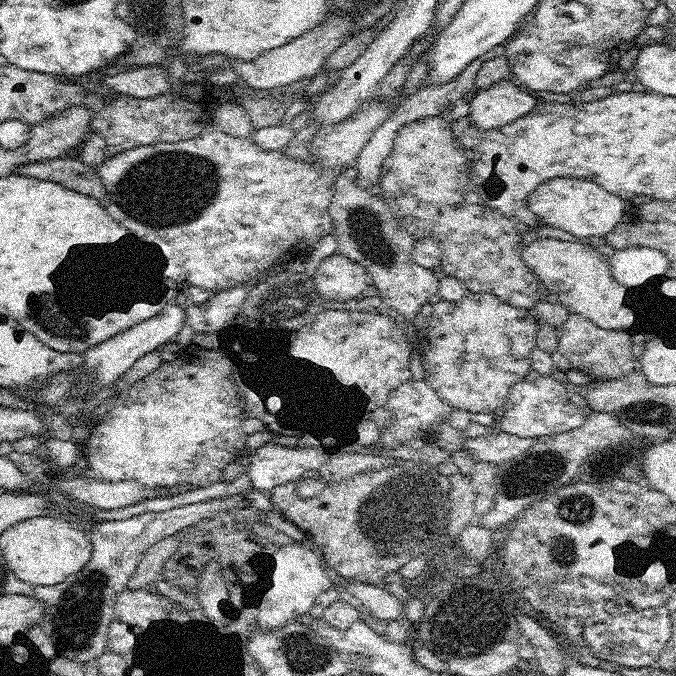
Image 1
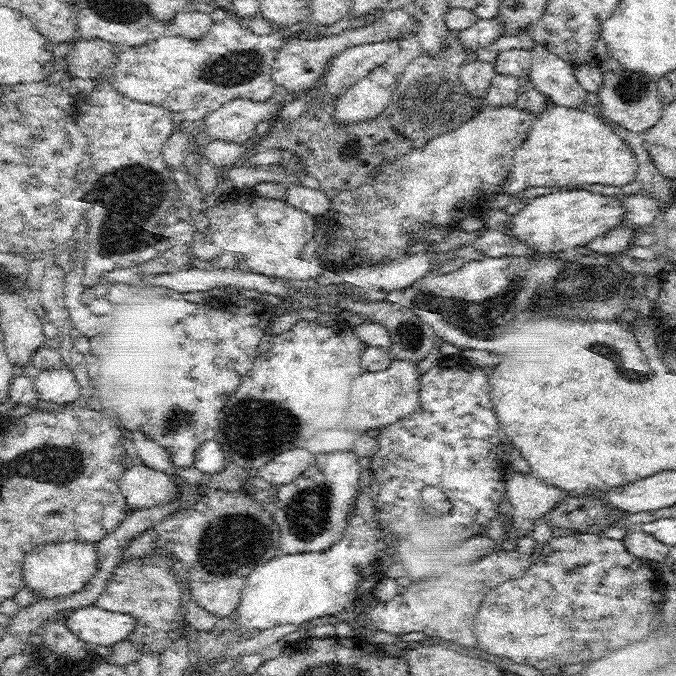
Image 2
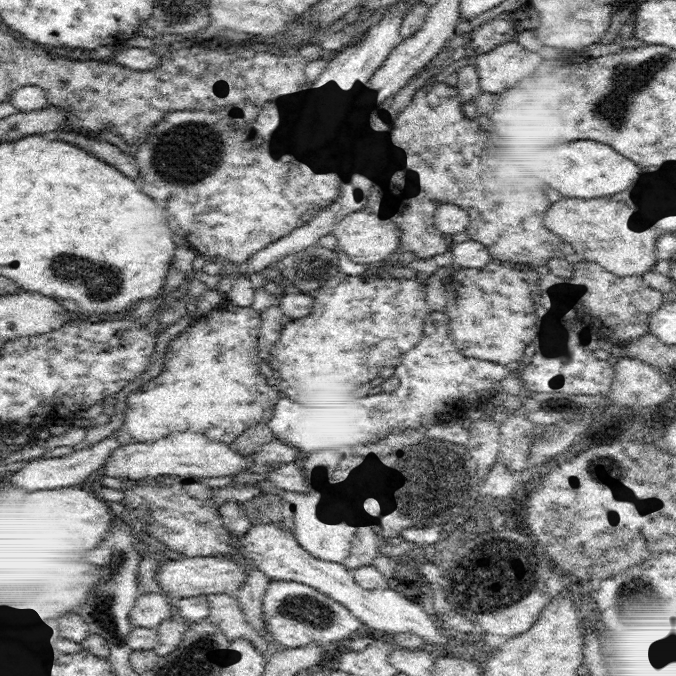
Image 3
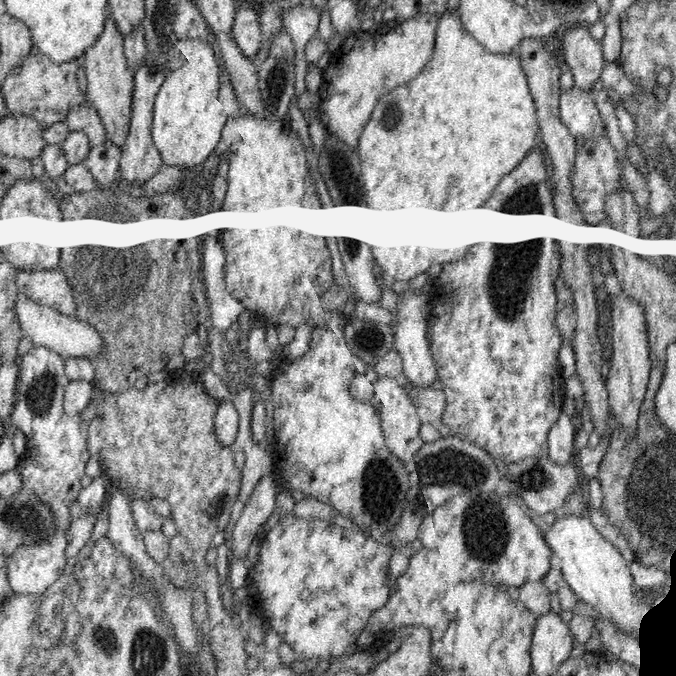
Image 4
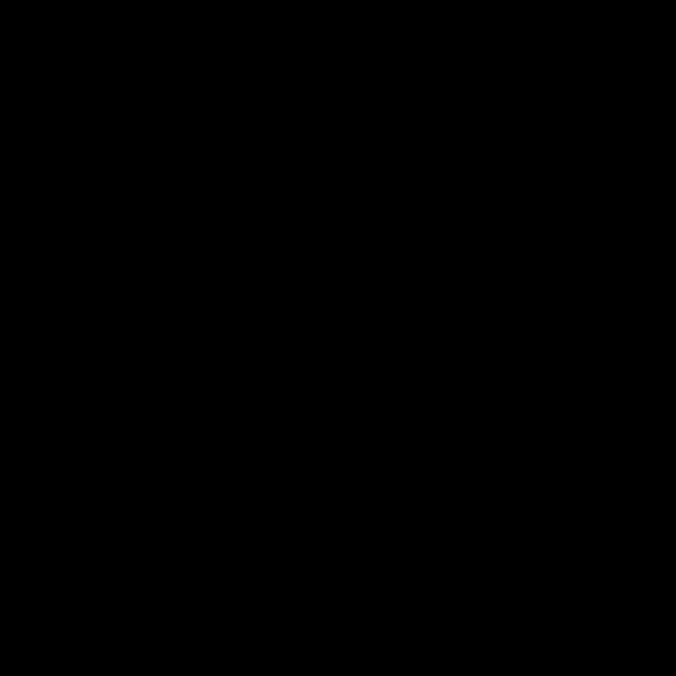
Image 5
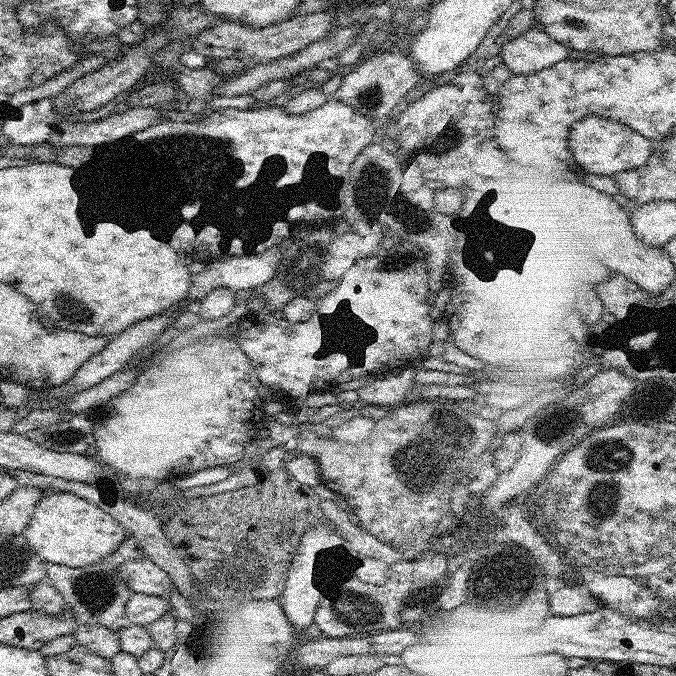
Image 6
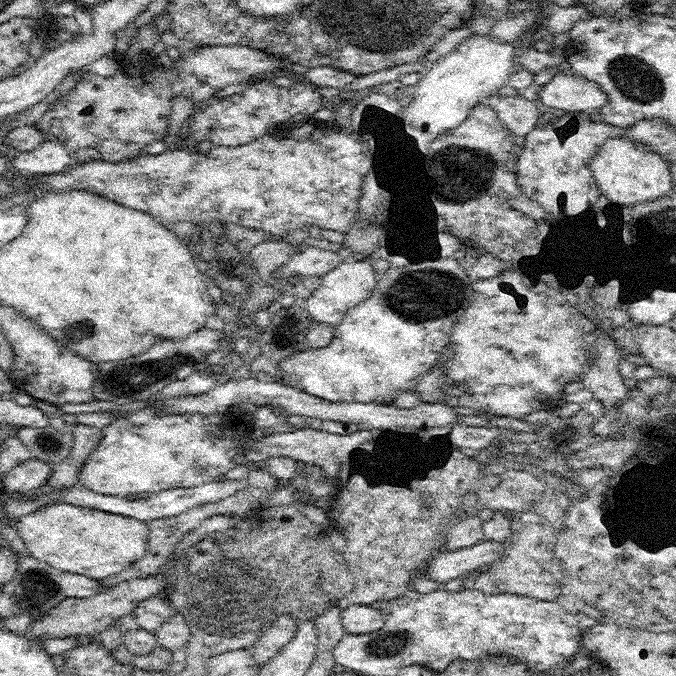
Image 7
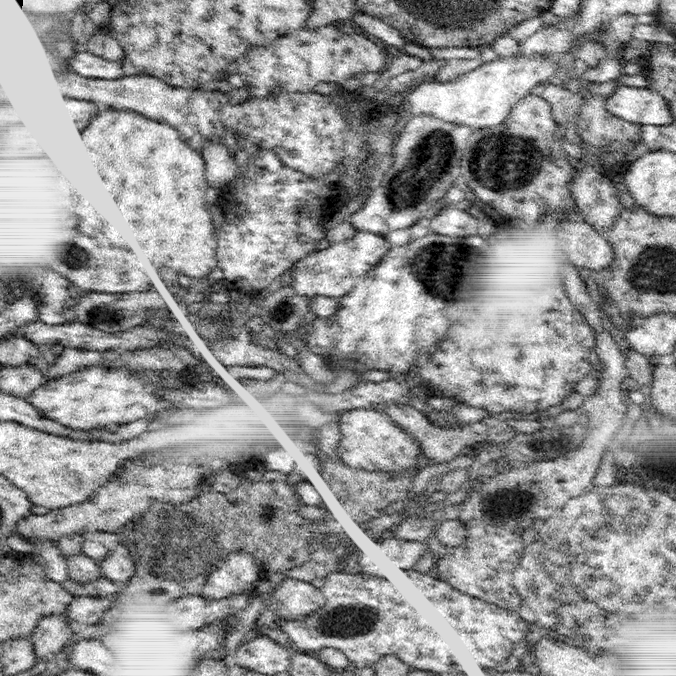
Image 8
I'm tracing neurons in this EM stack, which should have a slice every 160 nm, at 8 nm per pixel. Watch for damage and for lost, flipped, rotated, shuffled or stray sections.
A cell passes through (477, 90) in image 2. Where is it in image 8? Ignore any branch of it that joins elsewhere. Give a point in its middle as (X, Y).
(119, 566)

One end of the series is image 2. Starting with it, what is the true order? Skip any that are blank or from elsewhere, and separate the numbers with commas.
2, 8, 7, 4, 6, 1, 3

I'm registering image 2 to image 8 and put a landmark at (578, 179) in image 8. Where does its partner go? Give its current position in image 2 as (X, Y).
(160, 541)

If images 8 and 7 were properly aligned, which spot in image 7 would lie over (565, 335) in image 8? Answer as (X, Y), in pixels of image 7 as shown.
(560, 331)

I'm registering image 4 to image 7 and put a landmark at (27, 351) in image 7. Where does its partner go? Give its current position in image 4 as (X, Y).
(374, 61)

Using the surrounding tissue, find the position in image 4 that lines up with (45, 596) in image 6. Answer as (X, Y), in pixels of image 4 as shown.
(130, 70)

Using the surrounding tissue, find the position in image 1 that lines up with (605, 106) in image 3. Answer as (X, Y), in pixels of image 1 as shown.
(588, 149)

